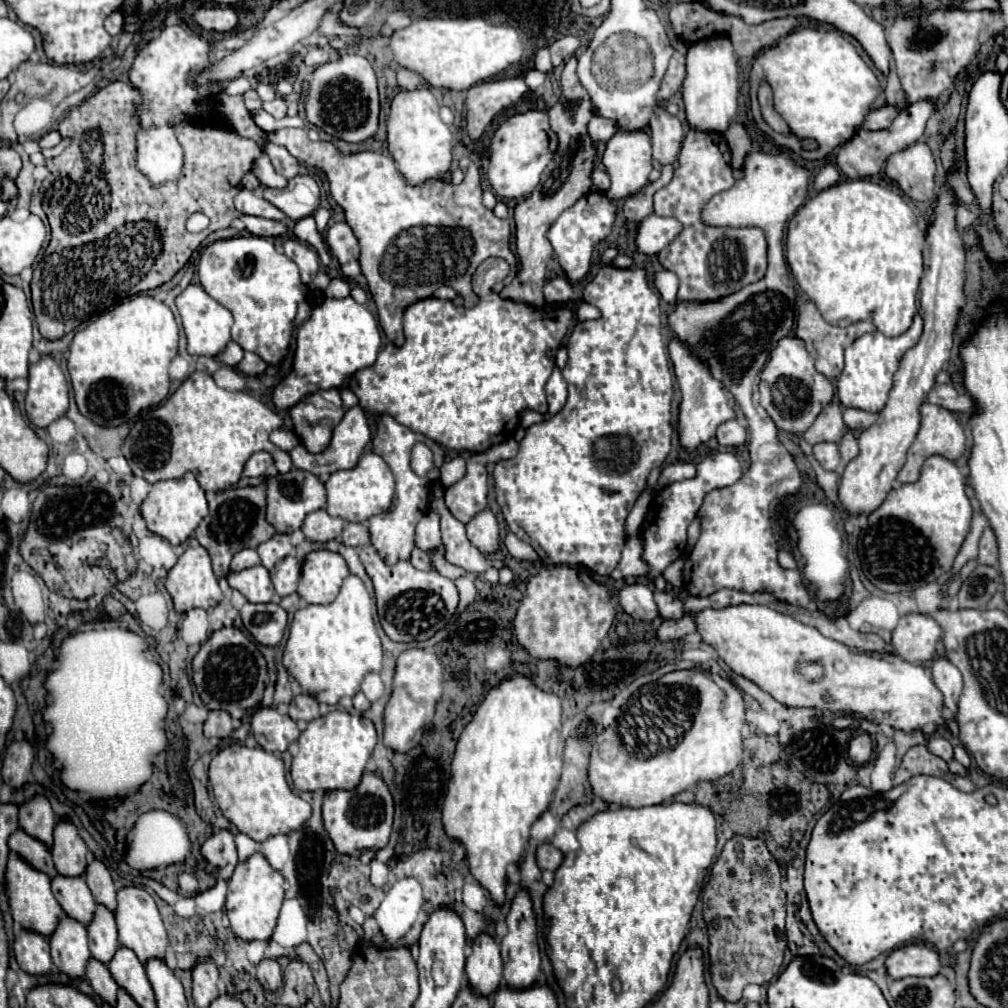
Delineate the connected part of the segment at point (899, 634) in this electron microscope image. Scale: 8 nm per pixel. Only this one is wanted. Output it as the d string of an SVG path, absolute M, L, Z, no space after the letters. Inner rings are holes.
M909 613L899 619L891 645L905 661L925 663L933 659L935 645L941 637L941 627L927 615Z

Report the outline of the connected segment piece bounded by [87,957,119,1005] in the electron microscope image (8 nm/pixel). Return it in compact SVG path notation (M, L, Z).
M95 957L89 959L87 963L87 979L91 983L91 987L95 989L95 993L103 999L103 1001L109 1001L113 1005L113 1001L117 999L117 989L119 985L115 983L115 979L111 977L109 969L105 963L97 961Z

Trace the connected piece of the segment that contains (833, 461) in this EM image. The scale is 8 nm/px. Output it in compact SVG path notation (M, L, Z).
M817 443L813 447L813 455L827 471L835 471L841 463L841 455L839 455L839 449L835 443Z

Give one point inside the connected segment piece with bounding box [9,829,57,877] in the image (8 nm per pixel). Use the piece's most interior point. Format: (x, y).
(38, 854)

